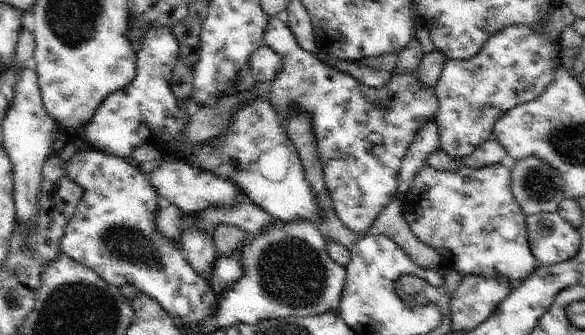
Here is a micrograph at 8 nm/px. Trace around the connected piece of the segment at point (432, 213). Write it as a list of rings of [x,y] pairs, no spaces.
[[[425,163],[417,171],[411,187],[403,193],[405,221],[421,243],[433,247],[441,255],[444,269],[453,269],[463,277],[469,275],[475,277],[481,275],[483,279],[503,277],[507,283],[511,283],[512,288],[519,287],[541,264],[528,246],[526,217],[521,207],[515,203],[510,185],[511,170],[502,163],[481,169],[471,169],[471,167],[435,169]]]

